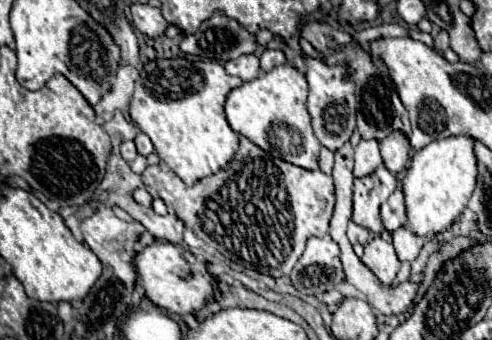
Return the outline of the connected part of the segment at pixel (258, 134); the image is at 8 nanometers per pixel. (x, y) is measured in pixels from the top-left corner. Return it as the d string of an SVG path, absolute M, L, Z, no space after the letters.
M289 63L273 67L261 73L253 81L245 81L231 89L225 101L227 121L235 133L245 135L273 157L281 157L293 165L305 169L317 169L321 143L311 129L311 117L307 113L307 81L305 75Z

